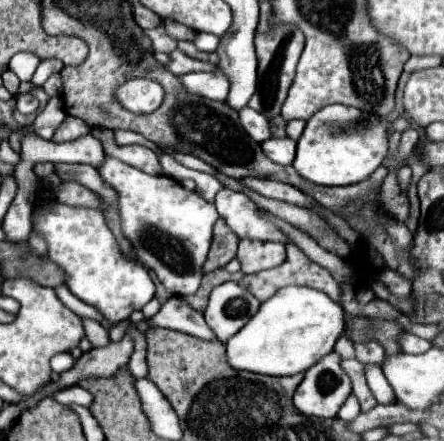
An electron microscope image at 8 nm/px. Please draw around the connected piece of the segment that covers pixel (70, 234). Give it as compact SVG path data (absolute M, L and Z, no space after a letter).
M56 203L48 213L34 215L32 223L48 239L50 259L66 271L68 289L82 301L94 305L108 321L120 323L128 319L132 311L142 309L154 297L156 289L150 273L140 263L120 255L100 209L78 209Z

